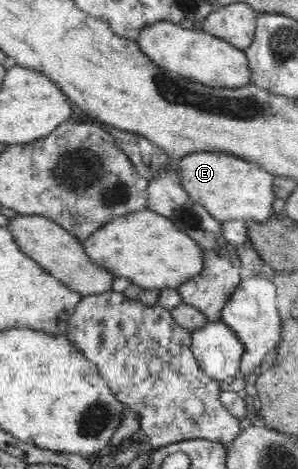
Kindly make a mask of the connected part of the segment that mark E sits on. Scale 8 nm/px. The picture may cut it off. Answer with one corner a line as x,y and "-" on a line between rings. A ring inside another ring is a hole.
197,151
177,162
180,181
191,199
203,205
219,222
257,220
263,222
274,212
274,175
251,161
222,152

